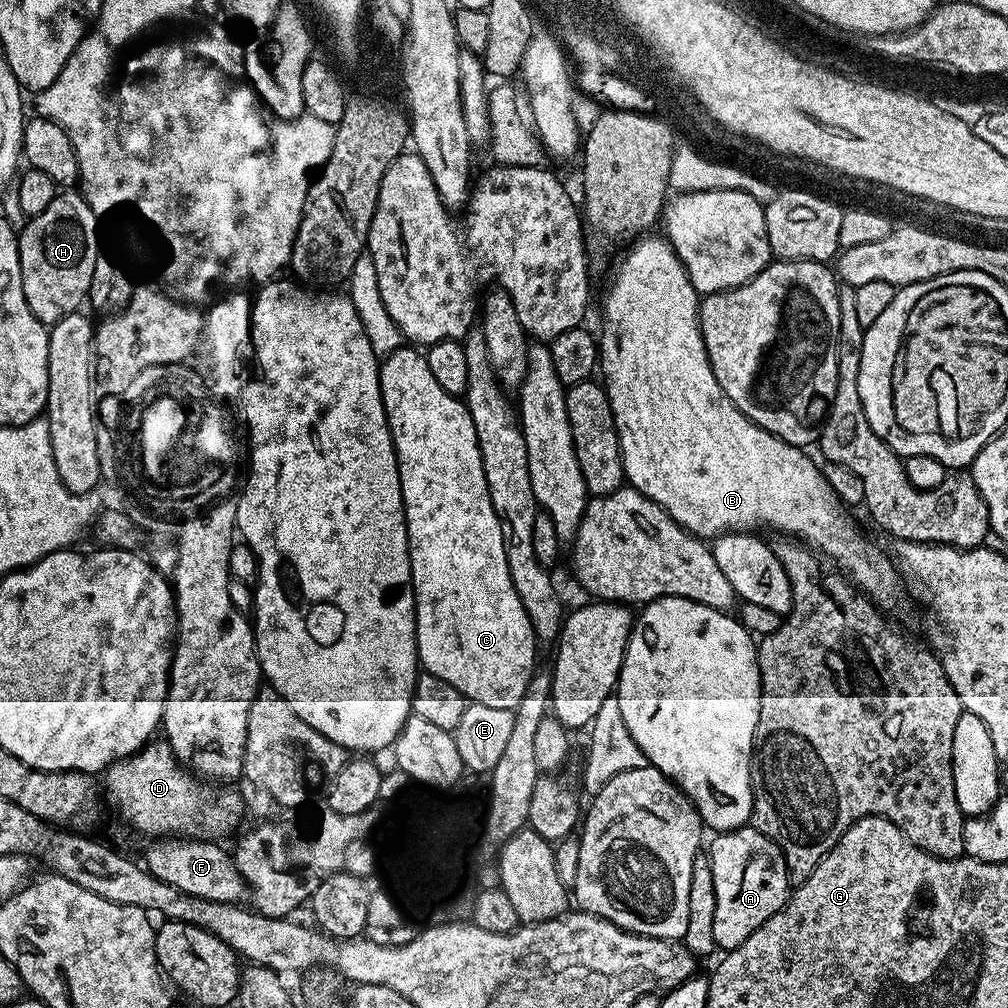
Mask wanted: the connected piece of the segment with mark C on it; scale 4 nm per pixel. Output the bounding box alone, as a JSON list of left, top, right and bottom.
[380,346,538,710]

